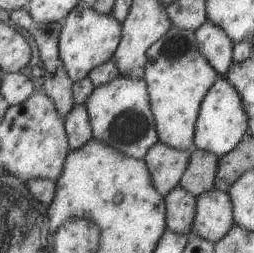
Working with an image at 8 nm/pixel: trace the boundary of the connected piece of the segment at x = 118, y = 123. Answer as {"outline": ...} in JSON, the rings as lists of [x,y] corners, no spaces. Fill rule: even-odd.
{"outline":[[[123,75],[94,87],[84,102],[92,137],[127,156],[142,159],[147,149],[158,141],[146,82]]]}

